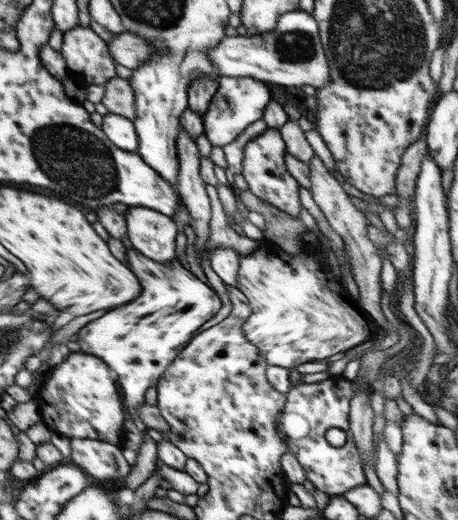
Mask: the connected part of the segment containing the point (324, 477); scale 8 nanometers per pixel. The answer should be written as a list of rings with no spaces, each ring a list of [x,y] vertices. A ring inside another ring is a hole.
[[[331,375],[323,381],[313,383],[301,382],[290,386],[285,393],[287,413],[279,417],[279,421],[283,421],[279,429],[283,429],[289,451],[301,466],[305,480],[327,497],[342,496],[343,493],[366,483],[358,449],[349,428],[350,399],[353,393],[353,382],[340,375]],[[331,427],[337,427],[346,434],[345,442],[340,447],[331,446],[323,436]]]

